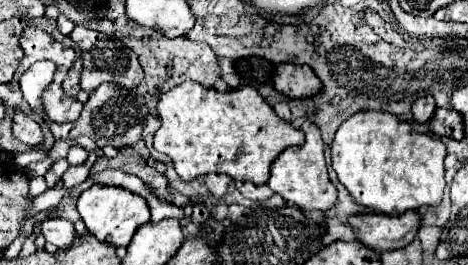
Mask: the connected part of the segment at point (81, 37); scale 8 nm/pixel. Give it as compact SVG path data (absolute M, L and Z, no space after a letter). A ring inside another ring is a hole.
M75 26L73 32L69 34L69 38L79 46L81 58L83 58L83 72L81 72L81 80L79 80L81 90L93 92L105 80L115 82L117 86L123 86L127 90L133 90L143 80L143 68L139 66L137 54L133 50L125 48L119 40L113 40L107 34L97 32L97 30L89 30L85 26Z

